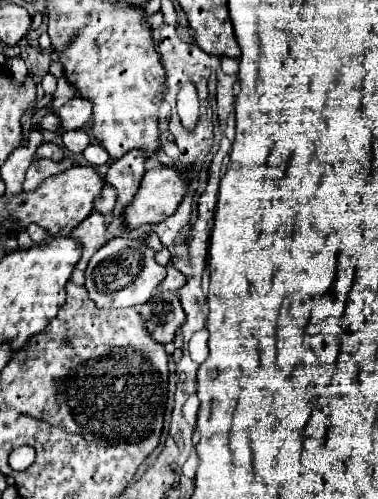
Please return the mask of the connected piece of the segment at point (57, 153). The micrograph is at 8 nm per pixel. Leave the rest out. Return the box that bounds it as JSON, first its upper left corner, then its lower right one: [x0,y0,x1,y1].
[34,142,64,162]

